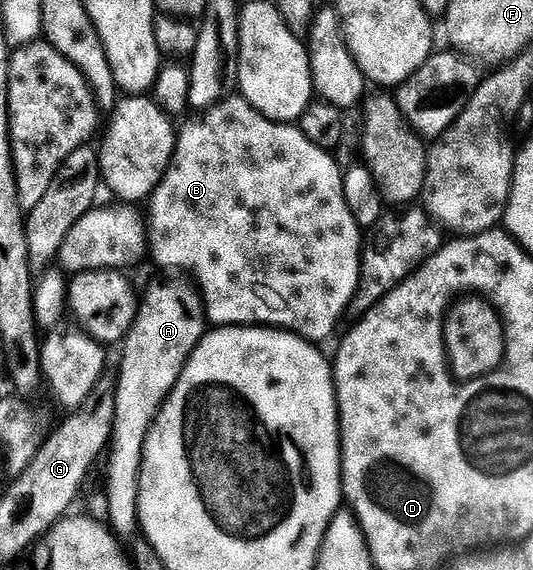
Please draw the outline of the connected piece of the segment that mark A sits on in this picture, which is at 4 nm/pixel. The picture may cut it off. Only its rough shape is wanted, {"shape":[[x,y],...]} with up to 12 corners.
{"shape":[[187,284],[152,285],[120,348],[104,485],[139,535],[146,436],[208,331]]}

